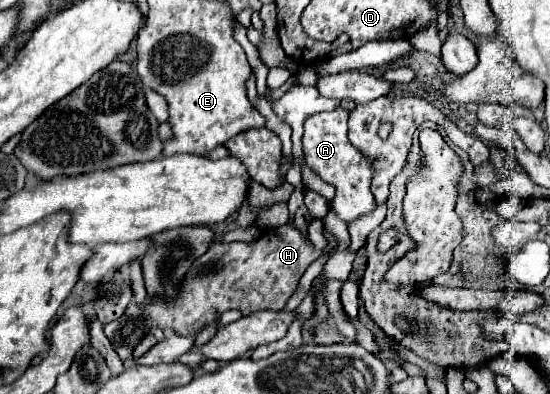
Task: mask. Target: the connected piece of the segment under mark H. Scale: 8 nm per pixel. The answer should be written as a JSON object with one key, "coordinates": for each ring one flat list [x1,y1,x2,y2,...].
{"coordinates":[[291,223,263,231,253,243,213,243,213,247,189,269,177,299,147,299,143,309,131,303,121,319,105,325,105,335,117,355,127,361,131,359,133,347,143,339,145,333,149,333,151,327,193,337,229,309,239,309,243,315,263,309,281,311,297,289,305,269,319,255,319,249,315,249,309,237]]}

